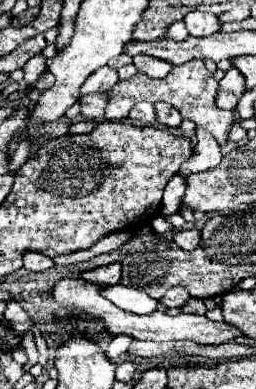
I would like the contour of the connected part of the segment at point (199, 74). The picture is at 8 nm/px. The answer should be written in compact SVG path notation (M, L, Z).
M192 60L186 62L182 66L174 66L172 72L162 78L162 80L154 80L148 76L142 76L140 72L124 82L118 82L112 90L110 90L110 104L106 106L104 118L108 120L124 120L128 118L128 112L132 110L134 104L138 102L168 102L170 106L174 106L186 120L192 120L196 124L196 128L208 130L218 144L226 144L228 136L230 136L230 126L234 122L234 114L228 110L220 110L216 106L216 92L218 92L218 82L216 78L204 68L202 60Z

